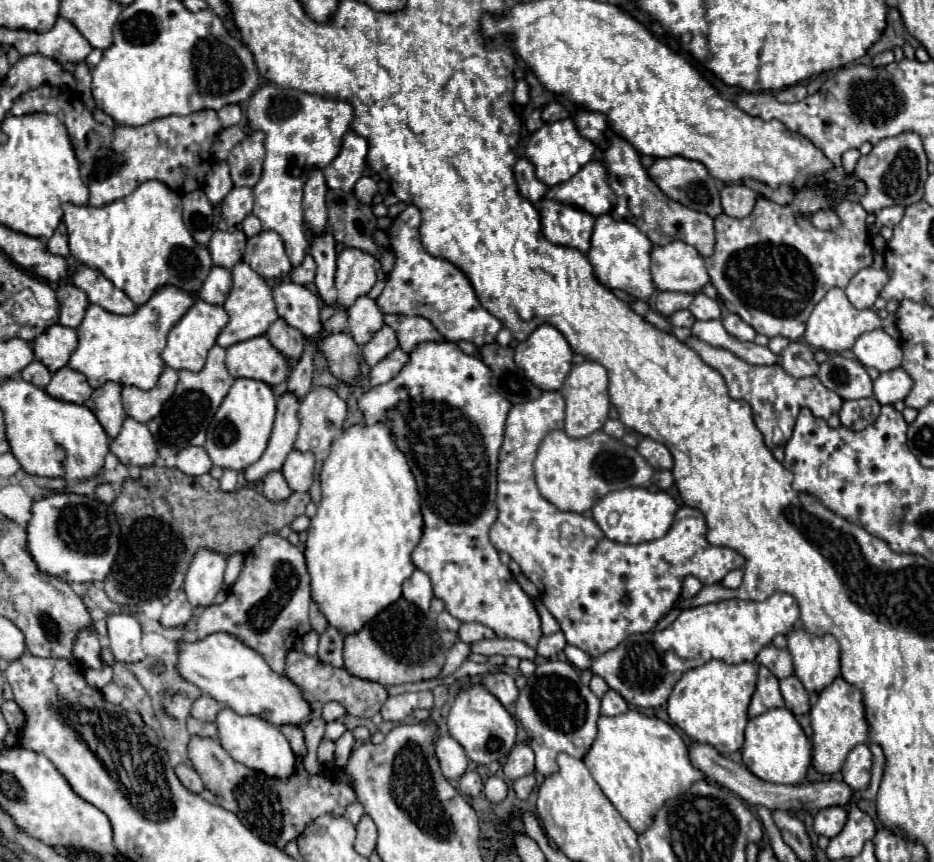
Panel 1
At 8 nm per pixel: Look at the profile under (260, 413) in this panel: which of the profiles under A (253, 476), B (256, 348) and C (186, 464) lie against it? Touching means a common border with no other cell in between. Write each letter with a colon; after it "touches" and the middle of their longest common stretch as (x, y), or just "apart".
A: touches (268, 439)
B: touches (255, 379)
C: touches (209, 455)

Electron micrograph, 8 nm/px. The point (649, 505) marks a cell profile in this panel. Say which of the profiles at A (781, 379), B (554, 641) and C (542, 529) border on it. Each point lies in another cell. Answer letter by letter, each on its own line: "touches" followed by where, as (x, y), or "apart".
A: apart
B: apart
C: touches (631, 543)

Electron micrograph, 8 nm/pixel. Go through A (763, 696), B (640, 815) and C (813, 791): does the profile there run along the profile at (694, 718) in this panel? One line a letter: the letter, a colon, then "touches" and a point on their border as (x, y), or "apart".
A: touches (753, 692)
B: touches (675, 727)
C: touches (711, 745)

